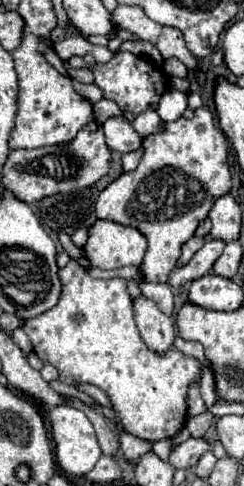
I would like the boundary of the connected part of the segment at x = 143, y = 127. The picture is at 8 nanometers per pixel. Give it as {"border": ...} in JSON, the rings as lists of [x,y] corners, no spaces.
{"border":[[[148,108],[148,110],[144,110],[142,114],[136,116],[136,120],[132,122],[132,126],[134,126],[134,130],[138,132],[138,136],[144,138],[144,136],[148,136],[148,134],[158,132],[158,130],[162,128],[162,120],[160,120],[160,116],[156,114],[154,108]]]}

